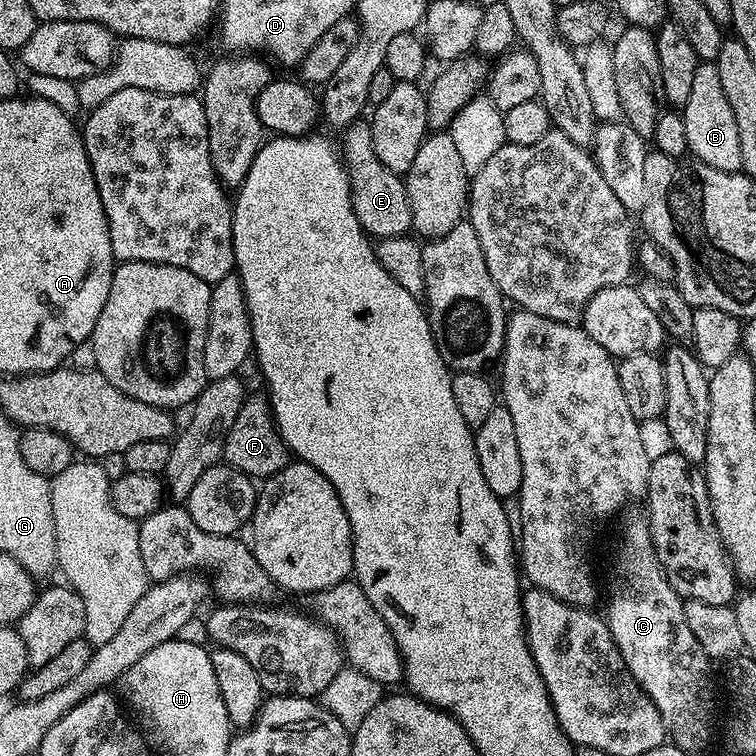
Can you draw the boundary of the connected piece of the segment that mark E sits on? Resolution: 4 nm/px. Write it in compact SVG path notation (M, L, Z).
M361 118L343 129L344 137L338 140L338 151L348 171L352 191L352 209L369 237L377 241L395 236L407 236L413 231L412 211L408 201L408 185L397 173L386 170L374 154L372 125Z

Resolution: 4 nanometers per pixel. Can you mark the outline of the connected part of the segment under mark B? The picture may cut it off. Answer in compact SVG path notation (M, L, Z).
M702 62L698 70L694 70L694 83L690 89L690 98L686 98L682 115L686 122L689 153L693 157L696 155L703 167L723 172L741 171L742 149L738 142L738 122L734 118L734 110L730 110L726 93L722 91L722 82L718 78L715 63Z

